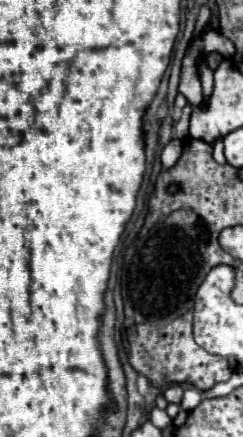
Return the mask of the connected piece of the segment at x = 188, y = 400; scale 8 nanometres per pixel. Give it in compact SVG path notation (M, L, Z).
M190 387L190 389L186 389L186 395L184 395L182 401L180 401L180 409L188 413L188 411L192 411L200 401L202 401L202 393L200 393L198 389Z

